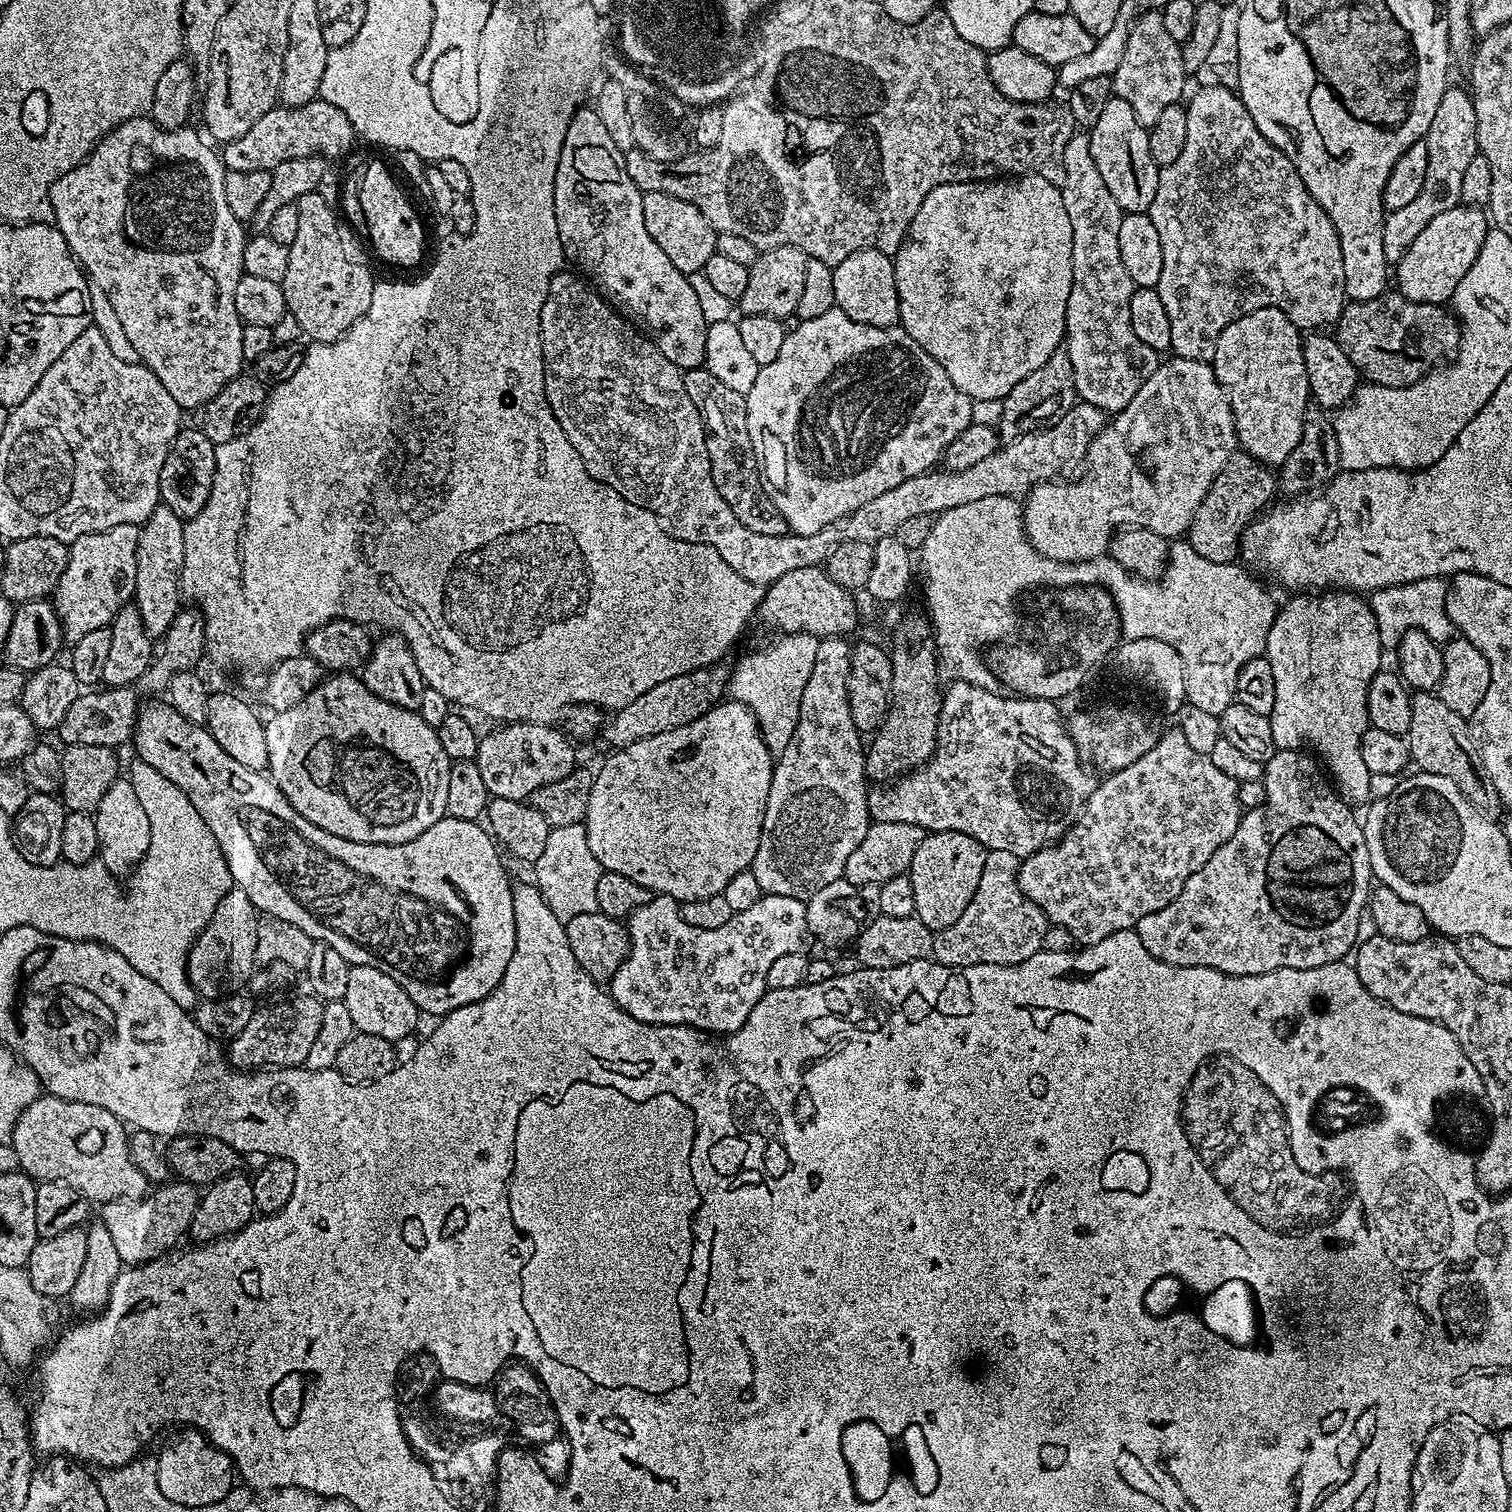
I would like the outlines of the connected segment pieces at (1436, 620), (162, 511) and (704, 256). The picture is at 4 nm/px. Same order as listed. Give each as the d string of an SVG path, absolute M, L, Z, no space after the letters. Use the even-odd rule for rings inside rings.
M1424 576L1418 582L1395 584L1371 593L1370 603L1378 622L1381 649L1395 649L1400 639L1412 628L1417 628L1419 632L1437 642L1453 639L1454 629L1446 612L1448 590L1449 585L1441 577Z
M159 503L156 509L150 514L150 518L145 524L139 525L140 537L138 538L138 554L136 555L136 595L134 603L142 614L142 626L146 626L146 634L153 638L162 638L168 633L169 626L174 622L174 618L182 607L182 585L180 575L184 569L184 551L186 542L184 541L185 521L170 510L170 506Z
M646 192L642 198L642 218L646 222L646 230L650 230L650 238L658 242L659 248L685 274L704 271L706 262L710 262L716 253L716 227L698 210L698 206L690 206L690 202L682 202L682 198L674 198L670 194Z

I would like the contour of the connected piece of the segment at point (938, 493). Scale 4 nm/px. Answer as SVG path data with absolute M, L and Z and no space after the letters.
M568 270L557 272L550 282L540 311L544 393L554 418L558 418L558 426L562 426L566 438L570 438L570 446L574 446L578 458L584 464L584 469L595 480L610 485L617 497L630 502L632 507L650 510L672 539L694 542L701 548L712 549L715 555L726 558L725 566L731 566L735 572L742 574L744 580L754 582L757 586L770 585L789 570L802 570L802 566L821 567L834 546L842 546L842 542L875 544L877 540L894 536L898 525L909 518L935 517L946 510L954 510L954 506L966 506L966 502L978 502L991 496L1027 497L1034 486L1063 477L1067 468L1074 467L1079 460L1081 463L1088 455L1090 442L1094 442L1106 423L1106 414L1102 409L1078 402L1066 410L1066 414L1062 414L1062 418L1058 418L1058 422L1054 422L1050 428L1037 428L1035 432L1026 432L1017 440L1001 443L996 452L990 454L990 458L982 458L982 462L966 466L966 470L929 470L921 476L906 478L898 482L894 490L886 490L886 494L878 494L878 498L862 502L862 506L858 506L858 510L849 516L830 522L830 526L818 530L818 534L757 534L755 530L750 530L750 526L742 526L742 522L738 522L738 514L726 506L726 498L722 498L722 494L718 494L718 486L714 486L710 454L706 450L704 419L686 390L682 369L674 366L674 362L662 354L655 340L621 316L591 283L576 276L571 276Z

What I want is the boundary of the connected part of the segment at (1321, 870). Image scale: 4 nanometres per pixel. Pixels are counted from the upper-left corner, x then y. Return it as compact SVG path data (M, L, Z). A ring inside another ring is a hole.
M1281 748L1273 751L1269 760L1264 764L1263 782L1266 790L1266 798L1262 806L1249 808L1241 815L1238 822L1238 830L1214 854L1210 854L1210 862L1202 866L1202 870L1194 870L1190 878L1182 886L1178 898L1170 902L1170 906L1162 906L1162 910L1154 910L1154 914L1146 914L1136 923L1134 931L1138 938L1142 938L1142 946L1154 958L1166 962L1170 966L1179 968L1209 968L1218 970L1227 976L1257 976L1283 968L1294 970L1306 970L1334 964L1345 959L1344 956L1357 947L1359 918L1366 911L1368 897L1374 887L1374 877L1370 866L1370 854L1366 850L1366 838L1364 837L1364 825L1358 819L1353 809L1342 799L1340 793L1330 783L1329 777L1322 771L1321 765L1311 760L1313 757L1307 751L1295 748Z

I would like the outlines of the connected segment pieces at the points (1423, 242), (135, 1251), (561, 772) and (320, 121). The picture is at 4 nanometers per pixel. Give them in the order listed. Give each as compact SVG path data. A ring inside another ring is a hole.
M1457 206L1442 210L1442 214L1436 215L1422 229L1422 234L1414 238L1410 250L1406 250L1406 254L1395 264L1395 287L1412 302L1447 305L1454 290L1458 290L1458 282L1466 278L1466 270L1474 266L1474 258L1478 258L1478 252L1486 242L1489 227L1490 216L1483 207Z
M172 1182L164 1184L160 1189L149 1191L142 1200L125 1202L113 1198L108 1204L99 1205L99 1223L110 1230L110 1238L118 1250L118 1258L125 1265L139 1266L148 1260L156 1260L169 1250L175 1249L176 1244L192 1227L192 1219L196 1213L198 1192L187 1182Z
M523 722L505 724L508 724L505 728L496 728L480 736L475 758L489 797L527 801L538 786L558 782L558 778L566 778L566 774L578 767L577 745L561 729L560 733L556 726Z
M319 98L306 102L306 106L297 108L286 108L277 106L271 108L242 138L234 138L229 144L223 145L222 159L225 169L233 172L234 170L266 170L271 172L282 162L290 162L290 158L310 158L311 156L322 156L331 158L331 156L344 156L352 148L352 143L357 143L358 137L354 126L350 124L350 118L338 106L330 106L330 102Z

